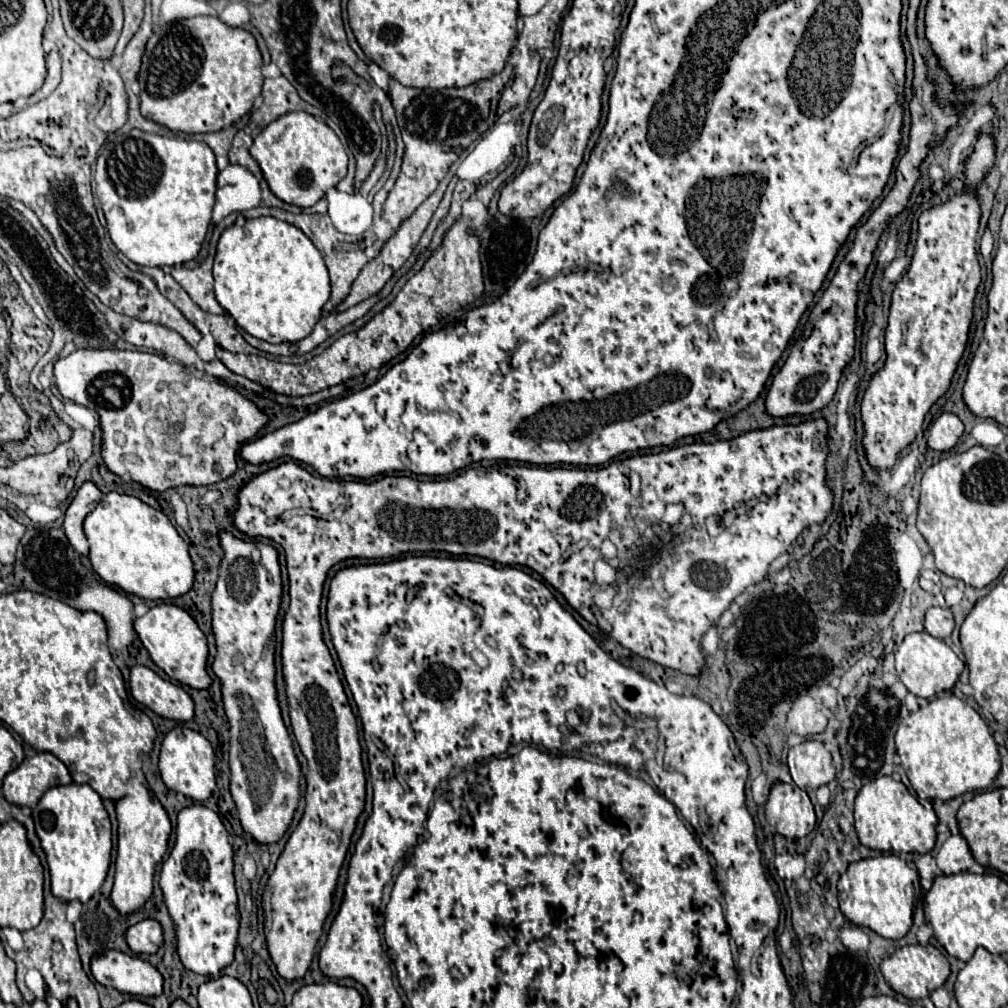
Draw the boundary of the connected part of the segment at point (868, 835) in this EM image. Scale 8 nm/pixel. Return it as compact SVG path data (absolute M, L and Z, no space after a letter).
M881 776L865 784L855 798L855 830L863 846L879 852L913 852L923 854L935 846L935 828L937 816L933 810L927 810L911 796L901 780L891 776Z

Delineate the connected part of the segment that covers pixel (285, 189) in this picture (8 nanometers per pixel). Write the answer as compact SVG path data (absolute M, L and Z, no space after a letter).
M287 112L271 122L255 138L251 156L259 162L271 192L283 202L301 208L313 206L347 174L347 154L339 136L325 122L307 112Z

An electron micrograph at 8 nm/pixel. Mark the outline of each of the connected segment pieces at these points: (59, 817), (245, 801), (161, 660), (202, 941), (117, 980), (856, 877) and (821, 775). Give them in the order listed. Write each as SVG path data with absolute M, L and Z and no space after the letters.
M87 784L49 788L33 808L35 832L47 856L51 892L63 902L87 902L105 882L111 862L112 831L101 796Z
M219 532L219 544L223 548L223 560L219 568L219 582L215 586L211 606L213 606L213 634L217 640L217 658L213 662L213 672L223 684L223 704L229 718L231 748L229 748L229 768L231 768L231 794L239 812L239 820L245 832L249 832L257 842L271 844L277 842L289 828L295 808L301 798L299 781L301 766L289 732L283 724L277 686L275 686L275 650L265 650L269 638L275 632L275 618L281 604L281 566L279 554L271 544L239 540L231 532Z
M175 604L153 606L145 616L135 620L135 632L147 648L151 660L171 678L197 690L211 688L211 676L207 674L207 638L199 630L197 622Z
M187 806L177 814L175 846L159 878L165 904L177 926L177 952L185 968L219 976L235 958L239 910L233 880L233 848L221 818L207 806Z
M103 952L91 960L95 980L107 988L115 988L131 996L159 996L163 992L163 976L149 962L115 952Z
M881 854L849 864L847 872L839 878L839 906L845 918L857 926L865 926L881 934L883 938L903 938L913 924L915 882L919 874L907 862L895 854Z
M805 740L803 744L791 748L786 764L793 782L799 788L817 790L835 778L831 754L819 740Z

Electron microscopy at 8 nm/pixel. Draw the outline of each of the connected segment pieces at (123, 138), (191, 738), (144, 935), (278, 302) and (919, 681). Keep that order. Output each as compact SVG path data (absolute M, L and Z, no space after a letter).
M131 130L127 134L113 134L99 158L95 170L97 198L107 220L107 232L111 242L139 266L177 266L193 260L205 240L211 224L211 212L217 190L217 162L213 150L197 140L171 138L149 134L143 130Z
M175 726L173 730L167 732L163 744L161 744L161 754L159 754L159 772L163 782L175 790L181 792L197 802L203 802L211 796L215 790L215 754L209 744L209 740L185 726Z
M143 920L131 926L125 936L135 954L155 954L163 946L163 930L157 920Z
M273 216L251 218L245 222L243 228L235 224L231 228L225 228L217 242L213 276L215 296L223 310L227 310L245 332L271 344L299 342L309 336L321 316L323 304L329 300L331 294L329 274L321 252L297 226Z
M917 632L917 634L907 634L905 640L899 644L895 652L895 668L899 674L899 680L905 684L909 692L921 698L931 698L939 692L951 690L963 672L965 664L963 660L957 658L957 654L939 638L933 638L929 632Z

